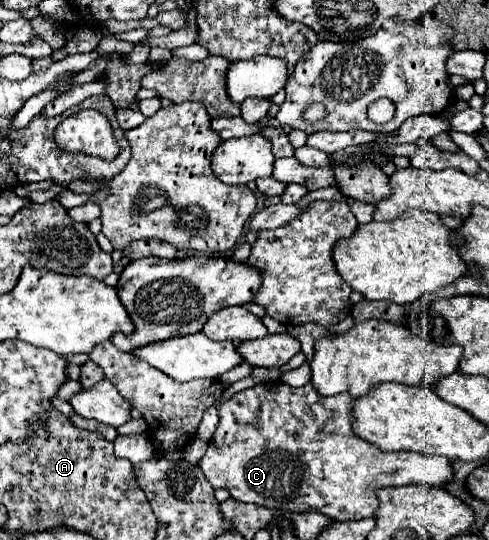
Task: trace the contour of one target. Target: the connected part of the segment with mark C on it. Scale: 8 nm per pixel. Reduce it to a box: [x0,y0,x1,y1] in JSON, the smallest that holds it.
[198,380,454,522]

